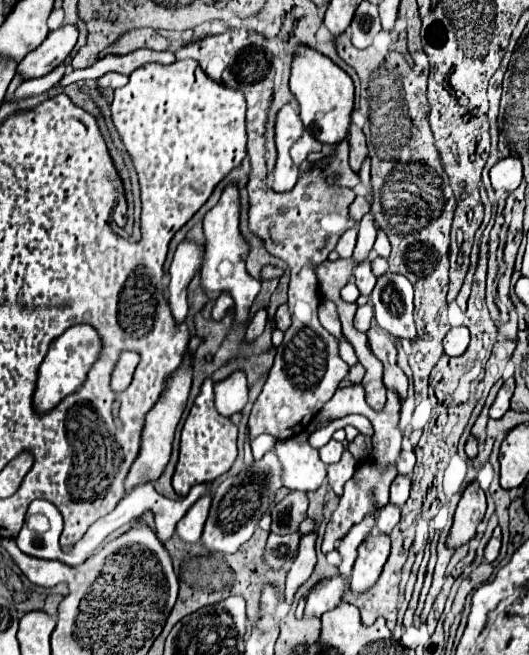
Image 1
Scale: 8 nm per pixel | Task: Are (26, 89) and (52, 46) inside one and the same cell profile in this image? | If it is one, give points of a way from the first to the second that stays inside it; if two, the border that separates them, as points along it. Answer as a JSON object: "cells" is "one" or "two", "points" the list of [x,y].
{"cells":"two","points":[[25,80],[43,77],[43,75],[47,75],[47,73],[50,73],[61,63],[65,62]]}

